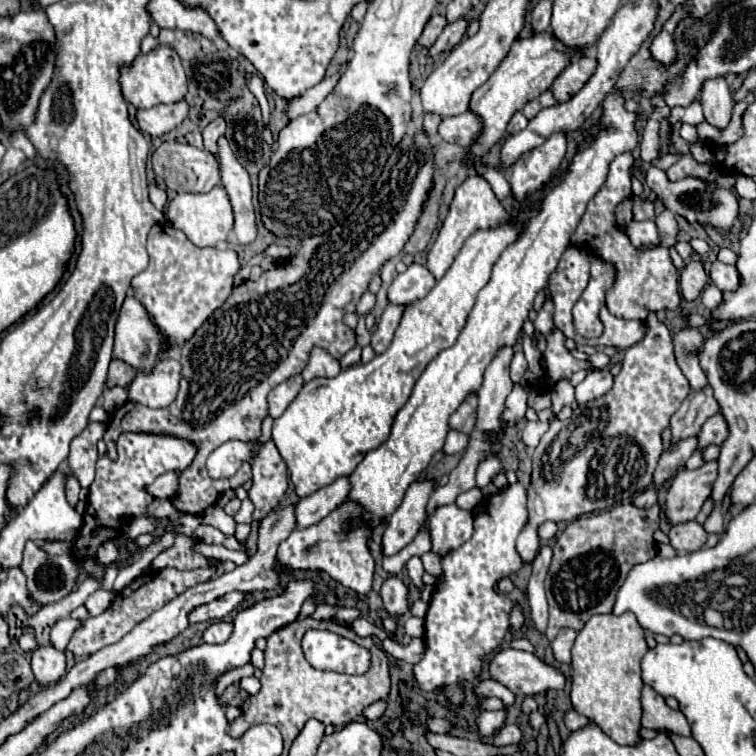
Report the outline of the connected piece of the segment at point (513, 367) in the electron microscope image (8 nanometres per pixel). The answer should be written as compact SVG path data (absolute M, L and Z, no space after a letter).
M516 352L514 358L512 358L512 364L510 364L510 376L512 376L512 382L518 384L524 372L526 372L526 360L524 360L524 354L522 354L522 352Z

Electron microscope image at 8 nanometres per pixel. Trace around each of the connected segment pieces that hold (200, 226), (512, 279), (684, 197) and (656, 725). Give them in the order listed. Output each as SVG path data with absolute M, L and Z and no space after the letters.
M216 186L208 194L178 194L168 204L166 218L174 228L182 230L194 246L200 246L200 248L226 242L234 228L234 212L232 212L228 194L224 192L224 186Z
M608 94L604 100L602 122L608 130L602 130L590 148L574 154L568 164L568 174L562 182L552 188L544 202L542 212L534 216L526 232L512 242L494 264L490 282L480 290L478 300L468 316L464 330L460 332L454 346L442 350L422 372L414 384L412 396L406 406L396 414L392 424L392 434L386 444L368 452L358 468L352 472L352 492L348 500L356 500L364 506L364 518L368 524L376 526L384 522L402 502L408 486L420 478L422 470L430 464L432 456L442 450L446 434L450 430L450 416L458 406L470 396L476 394L482 386L482 378L490 362L496 358L498 350L504 346L514 346L522 336L522 326L528 320L532 302L536 294L548 284L550 274L556 270L560 256L570 244L570 236L582 218L588 200L600 190L606 180L608 164L620 152L630 152L638 144L638 134L634 130L636 114L628 112L624 106L624 96Z
M650 166L646 170L646 184L650 186L652 192L658 194L658 198L662 198L664 202L670 202L670 208L666 208L670 214L680 214L688 222L700 222L700 224L708 222L716 228L732 228L732 224L738 216L738 202L730 190L734 186L734 182L736 182L736 176L732 176L730 172L718 174L714 184L706 184L698 178L682 178L678 182L668 182L664 170L660 170L656 166Z
M650 686L642 688L642 726L654 730L668 730L680 736L690 736L690 726L680 710L672 710L664 698Z

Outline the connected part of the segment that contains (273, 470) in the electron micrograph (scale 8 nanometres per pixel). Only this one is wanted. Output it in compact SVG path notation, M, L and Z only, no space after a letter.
M228 440L222 446L218 446L206 460L206 468L208 474L214 479L222 479L233 474L233 466L240 466L248 462L252 466L252 488L248 491L248 498L254 504L254 514L252 520L260 520L264 518L270 510L274 510L282 496L288 490L288 470L286 466L282 466L282 456L278 452L278 448L272 442L242 442L242 440Z

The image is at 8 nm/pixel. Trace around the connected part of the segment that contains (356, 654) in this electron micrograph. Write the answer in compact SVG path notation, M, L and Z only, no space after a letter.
M328 630L304 634L304 656L316 670L364 674L370 668L370 650Z

